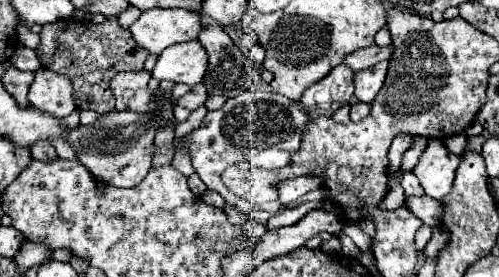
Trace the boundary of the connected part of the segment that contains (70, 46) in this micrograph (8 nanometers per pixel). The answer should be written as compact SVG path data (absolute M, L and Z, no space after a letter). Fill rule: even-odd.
M110 17L102 25L94 25L88 19L58 19L46 23L40 31L38 59L46 69L62 73L72 79L74 101L78 109L90 109L100 115L114 111L114 95L110 93L110 79L120 71L140 71L148 51L138 47L130 35L118 25L118 17Z

